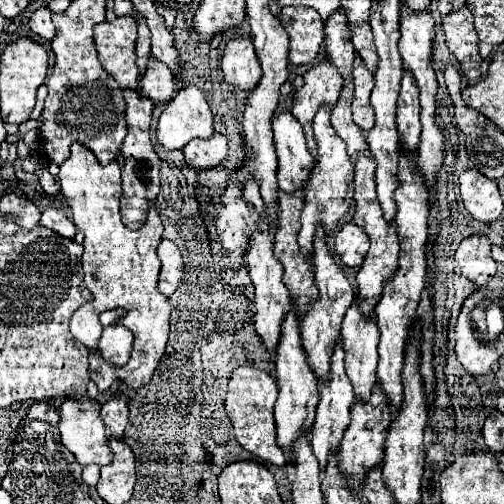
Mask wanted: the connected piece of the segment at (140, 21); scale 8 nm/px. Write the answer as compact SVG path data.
M141 15L137 17L137 33L139 33L137 45L135 45L135 49L137 49L137 67L143 75L145 73L145 63L151 55L151 33L149 33L149 29L145 25L145 19Z

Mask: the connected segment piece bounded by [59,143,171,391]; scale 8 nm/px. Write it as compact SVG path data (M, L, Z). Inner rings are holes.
M73 143L69 159L61 163L59 171L59 187L61 195L65 197L67 207L71 209L73 223L85 233L83 241L83 281L85 287L91 291L93 299L85 305L81 305L71 321L69 329L77 343L95 349L89 357L89 373L91 379L97 383L99 391L109 391L111 385L127 385L131 389L139 389L141 385L151 381L153 371L159 365L159 359L165 355L167 339L169 339L169 313L171 305L165 295L157 291L157 277L159 277L159 257L157 257L157 245L163 235L163 225L157 207L151 203L147 221L143 227L130 230L121 223L119 210L119 197L122 194L121 165L117 159L113 159L109 165L101 165L93 151L89 151L83 143ZM113 307L125 307L131 321L127 321L129 331L135 335L133 351L123 367L113 367L109 361L105 361L97 353L97 341L99 341L99 313L113 309Z

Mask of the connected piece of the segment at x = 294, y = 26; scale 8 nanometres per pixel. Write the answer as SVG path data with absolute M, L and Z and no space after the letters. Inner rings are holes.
M283 7L281 23L291 39L289 61L293 65L313 63L325 37L319 13L311 7Z

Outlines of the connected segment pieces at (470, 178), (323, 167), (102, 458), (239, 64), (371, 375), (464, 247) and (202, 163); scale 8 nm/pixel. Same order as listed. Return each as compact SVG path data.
M467 169L459 175L461 197L465 209L481 223L493 223L501 211L503 201L497 183L481 175L477 169Z
M321 105L313 119L313 133L317 143L317 159L313 165L313 171L305 185L305 201L301 209L301 231L299 231L299 245L303 253L313 253L313 235L315 225L321 223L327 233L331 233L339 221L345 217L349 205L353 203L353 171L355 163L349 159L349 153L345 149L345 141L335 133L329 117L331 117L333 105Z
M89 397L65 399L59 407L59 413L61 413L61 421L59 421L61 441L75 455L75 459L81 465L93 465L95 463L99 467L105 467L113 459L113 451L111 451L109 441L107 441L107 429L105 429L105 423L103 423L99 411L101 411L101 403L95 401L95 399L89 399Z
M233 37L227 43L221 69L225 81L237 89L251 91L257 85L257 79L261 77L261 65L251 37Z
M359 299L345 313L341 325L341 337L345 347L345 371L351 379L355 395L369 399L373 385L377 383L377 343L379 331L375 315L365 317L359 309Z
M483 235L463 239L457 247L455 261L459 263L463 277L473 281L477 287L487 285L497 271L497 263L491 259L491 241Z
M215 133L209 139L193 139L183 147L187 163L195 169L209 169L219 165L227 155L227 137Z

